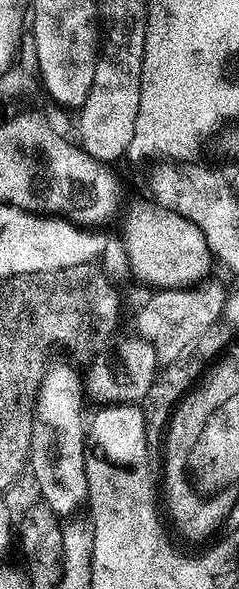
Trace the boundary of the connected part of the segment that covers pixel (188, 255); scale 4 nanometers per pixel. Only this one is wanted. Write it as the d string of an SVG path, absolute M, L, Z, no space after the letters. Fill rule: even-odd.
M146 199L136 200L122 219L122 247L126 250L131 273L140 282L147 283L150 289L173 289L201 284L207 278L202 271L202 258L211 257L210 248L206 247L202 251L178 251L177 213Z

